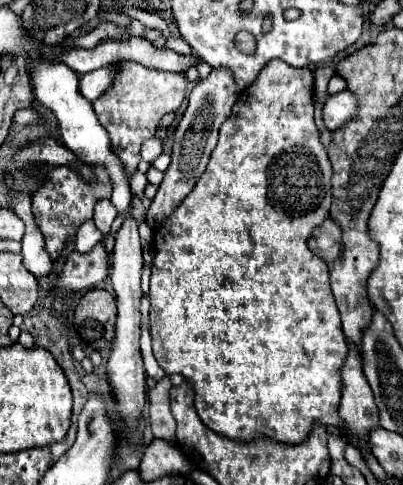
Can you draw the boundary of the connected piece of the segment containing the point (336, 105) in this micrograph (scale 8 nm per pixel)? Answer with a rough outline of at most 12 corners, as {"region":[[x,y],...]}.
{"region":[[350,90],[328,96],[324,124],[338,130],[358,114],[358,96]]}

